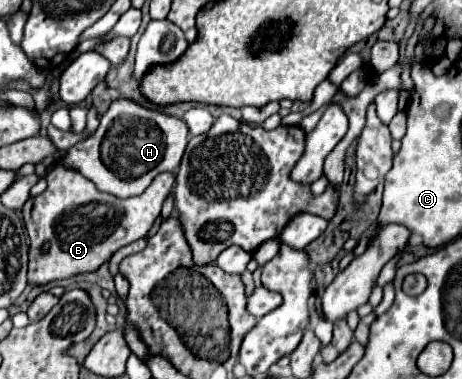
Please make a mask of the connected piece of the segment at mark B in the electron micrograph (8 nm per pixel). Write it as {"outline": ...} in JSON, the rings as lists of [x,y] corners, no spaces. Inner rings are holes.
{"outline":[[[56,167],[52,175],[46,175],[46,181],[46,191],[30,201],[32,209],[26,209],[26,205],[22,209],[30,237],[28,283],[32,285],[46,285],[80,273],[92,273],[102,263],[108,263],[120,247],[146,237],[160,215],[164,199],[172,191],[174,173],[160,173],[142,195],[128,199],[100,193],[88,179],[76,175],[76,171],[64,171],[64,167]],[[44,243],[50,245],[48,251],[42,251]]]}

